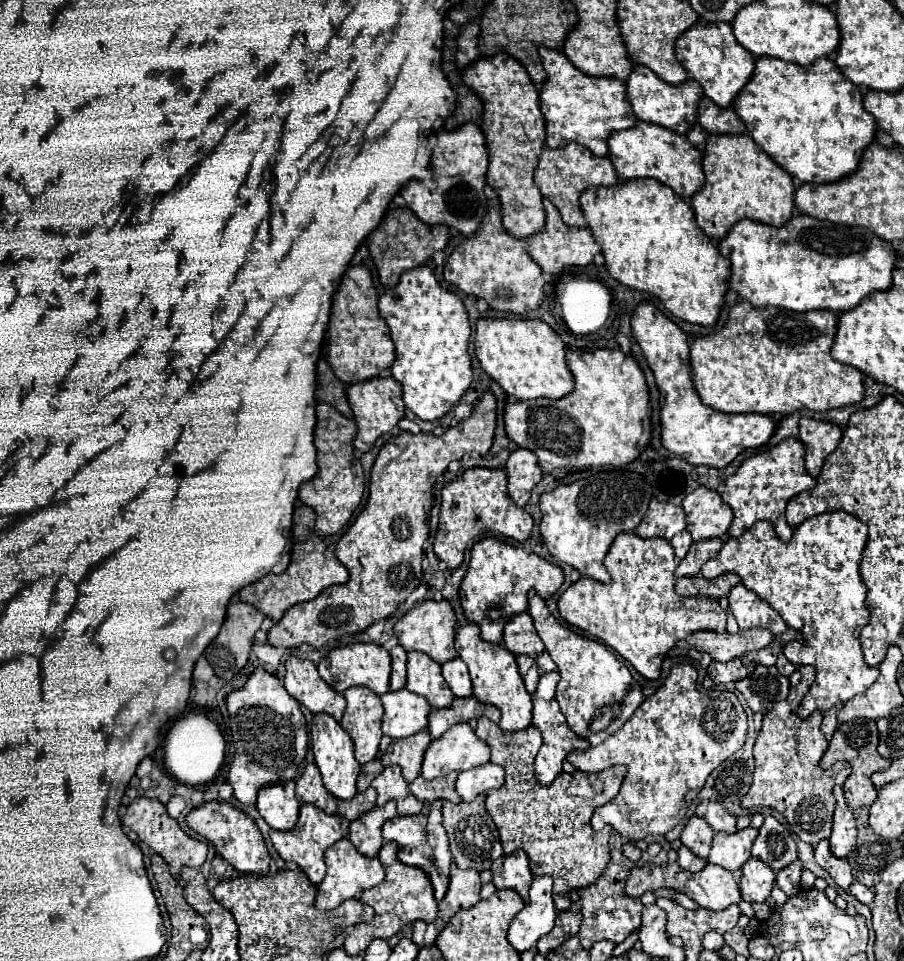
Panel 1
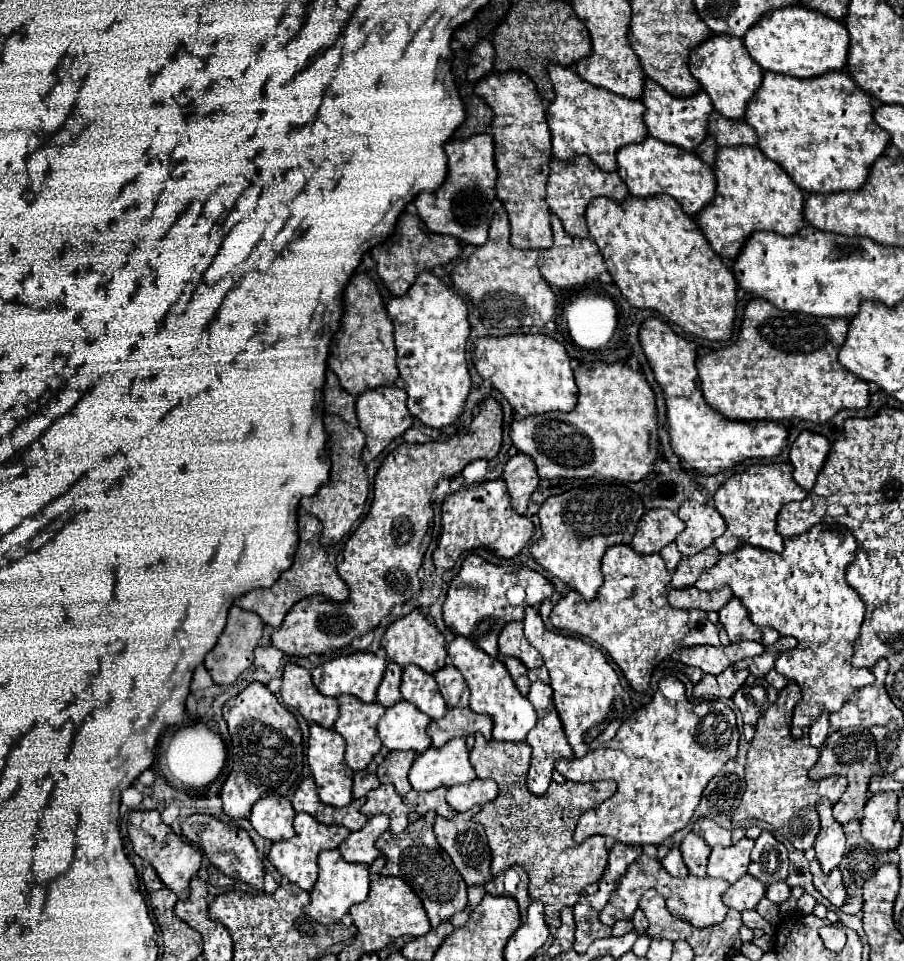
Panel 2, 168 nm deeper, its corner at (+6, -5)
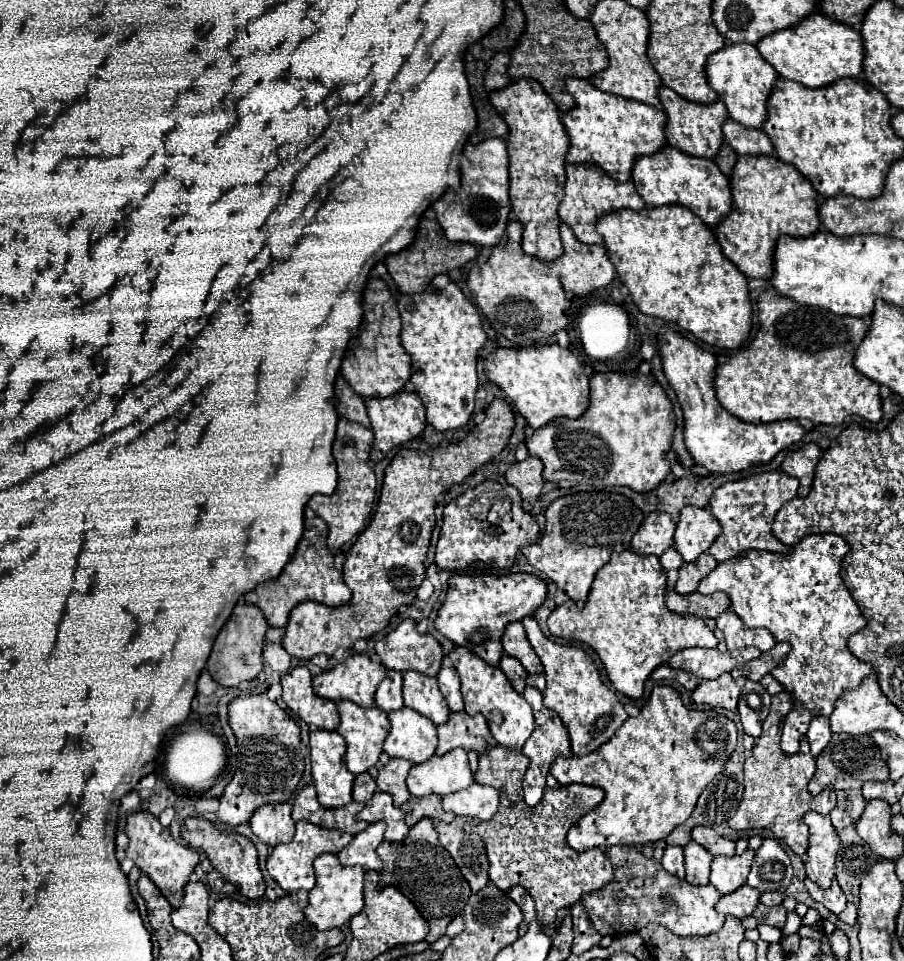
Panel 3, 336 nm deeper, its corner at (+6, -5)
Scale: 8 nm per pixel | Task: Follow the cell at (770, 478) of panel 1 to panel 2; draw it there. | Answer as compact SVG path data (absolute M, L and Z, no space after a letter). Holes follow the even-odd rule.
M759 463L747 467L743 473L731 475L715 493L715 509L723 515L727 531L713 541L719 553L737 549L741 543L749 543L775 553L783 551L783 537L775 529L775 519L785 503L801 501L807 491L793 479L791 463Z

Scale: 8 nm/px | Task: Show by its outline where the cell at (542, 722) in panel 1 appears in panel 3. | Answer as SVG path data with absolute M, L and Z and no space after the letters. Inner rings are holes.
M525 687L525 693L523 697L529 701L531 709L533 709L533 715L535 715L535 731L533 735L527 739L527 743L523 745L523 753L529 757L529 767L527 767L527 773L525 773L525 779L523 779L523 793L525 793L525 803L529 807L535 807L541 803L541 797L543 797L543 791L545 791L545 777L549 775L549 769L551 769L551 763L557 759L557 757L569 757L573 755L571 753L571 747L569 747L569 737L565 733L565 725L561 723L561 719L557 719L557 715L553 715L553 711L549 711L545 705L543 705L543 695L539 689L535 687Z

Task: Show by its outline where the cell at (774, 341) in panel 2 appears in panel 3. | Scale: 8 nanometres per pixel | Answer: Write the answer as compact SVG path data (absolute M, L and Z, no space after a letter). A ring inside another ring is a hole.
M763 295L759 299L761 329L753 343L733 355L733 361L717 369L717 399L737 419L747 423L771 423L779 419L809 419L815 425L843 425L847 417L857 415L869 423L883 417L879 383L867 379L853 367L853 355L869 331L869 323L859 317L839 317L821 307L799 305L783 295Z

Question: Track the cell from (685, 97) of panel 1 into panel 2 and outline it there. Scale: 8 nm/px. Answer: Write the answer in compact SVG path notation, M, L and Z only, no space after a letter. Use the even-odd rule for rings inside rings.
M645 79L645 87L643 87L643 95L641 95L641 103L645 105L645 113L643 113L643 123L647 127L647 133L663 143L671 143L677 145L685 151L693 151L707 135L707 117L713 111L711 99L705 91L699 91L691 97L673 97L671 93L667 93L661 85L657 85L651 79Z

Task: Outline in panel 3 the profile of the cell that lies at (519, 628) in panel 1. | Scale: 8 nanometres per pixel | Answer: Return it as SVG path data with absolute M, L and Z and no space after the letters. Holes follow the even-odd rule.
M519 621L511 623L505 633L503 633L503 649L507 655L515 657L527 673L543 673L543 665L539 661L539 657L535 655L533 647L529 645L527 641L527 635L525 635L525 629Z

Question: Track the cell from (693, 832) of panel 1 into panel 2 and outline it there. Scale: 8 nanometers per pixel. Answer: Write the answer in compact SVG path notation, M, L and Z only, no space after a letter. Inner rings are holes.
M687 833L681 843L681 853L683 853L683 861L689 869L689 873L693 873L697 877L705 877L707 857L711 853L711 847L705 843L705 839L695 833Z

